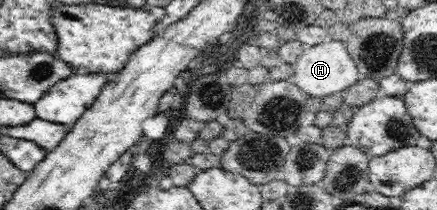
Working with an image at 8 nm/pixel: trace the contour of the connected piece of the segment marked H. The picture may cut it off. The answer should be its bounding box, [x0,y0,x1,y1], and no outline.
[292,42,359,97]

